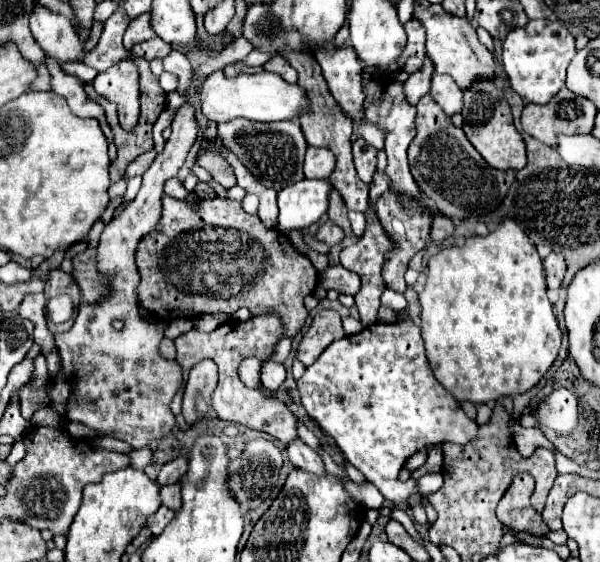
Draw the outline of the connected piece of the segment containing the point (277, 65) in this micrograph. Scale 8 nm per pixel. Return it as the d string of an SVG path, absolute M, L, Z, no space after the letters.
M275 56L271 60L267 60L263 66L261 66L265 72L275 72L279 74L285 82L289 84L295 84L297 82L297 72L291 68L291 64L283 58L283 56Z

